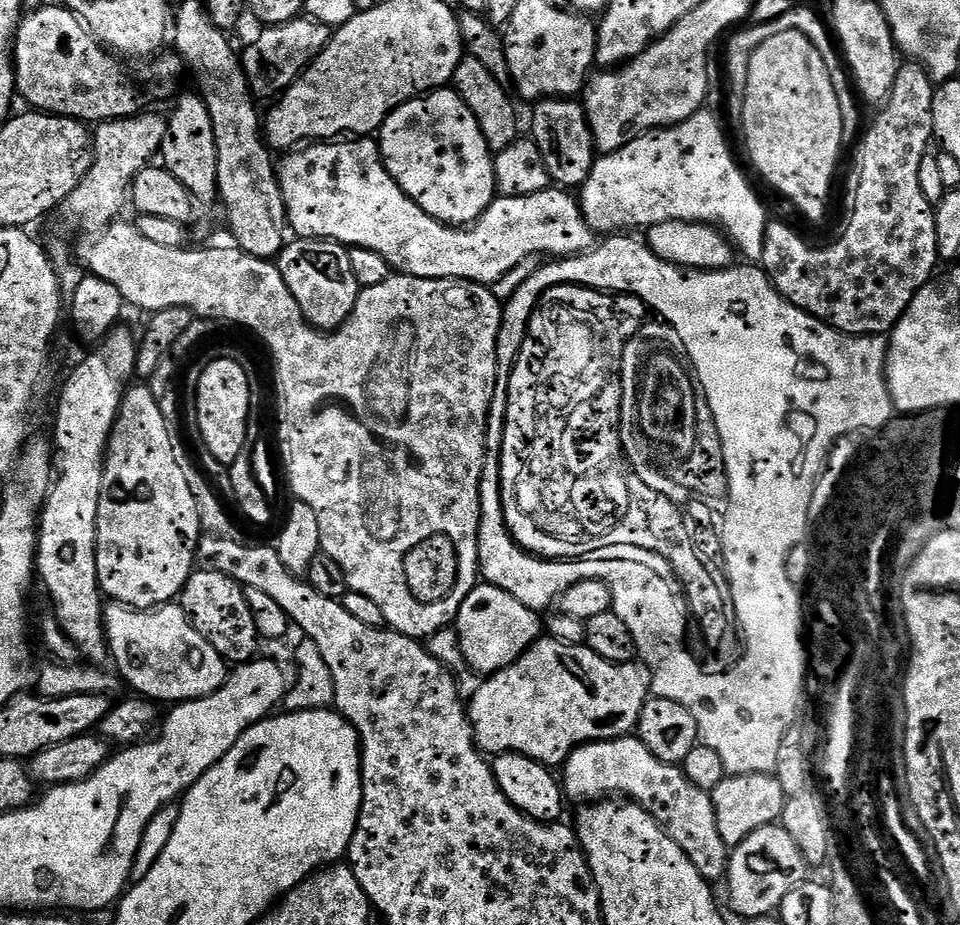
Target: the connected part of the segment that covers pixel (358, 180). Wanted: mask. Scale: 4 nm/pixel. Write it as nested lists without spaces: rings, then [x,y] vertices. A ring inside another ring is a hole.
[[[348,138],[343,142],[312,142],[307,146],[301,147],[299,150],[292,150],[281,156],[284,157],[282,157],[281,160],[279,157],[276,177],[280,179],[280,189],[284,195],[284,205],[288,211],[287,227],[291,229],[291,231],[293,228],[293,230],[296,231],[295,235],[297,237],[305,240],[335,240],[337,244],[343,244],[348,248],[374,250],[374,254],[382,254],[382,258],[386,258],[386,262],[393,270],[405,276],[426,278],[427,280],[466,280],[470,284],[491,286],[499,282],[506,274],[510,274],[510,270],[514,270],[514,266],[518,266],[523,260],[532,260],[536,258],[539,252],[546,256],[544,258],[565,258],[589,252],[594,247],[594,233],[592,227],[584,220],[584,214],[578,203],[577,197],[556,186],[550,186],[544,192],[530,194],[522,198],[500,196],[493,200],[492,205],[480,215],[475,224],[471,226],[453,226],[451,224],[443,224],[440,220],[435,220],[430,214],[426,214],[426,210],[422,210],[422,206],[415,204],[415,202],[400,189],[398,182],[394,182],[394,178],[386,170],[384,160],[380,157],[379,143],[377,143],[375,139]]]

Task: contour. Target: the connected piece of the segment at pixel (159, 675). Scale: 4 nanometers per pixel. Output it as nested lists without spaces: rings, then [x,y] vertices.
[[[169,602],[159,608],[141,609],[109,603],[104,610],[104,633],[108,636],[111,663],[116,663],[116,668],[120,671],[119,679],[136,691],[133,693],[155,703],[177,704],[208,697],[216,693],[230,675],[224,656],[218,654],[218,650],[203,638],[177,603]]]

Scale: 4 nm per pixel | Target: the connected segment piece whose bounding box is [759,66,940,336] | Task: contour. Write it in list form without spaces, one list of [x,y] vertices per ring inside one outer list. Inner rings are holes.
[[[907,67],[897,71],[892,92],[877,111],[881,112],[877,114],[872,129],[869,132],[867,129],[859,141],[860,157],[856,164],[860,173],[856,176],[852,213],[848,216],[844,233],[833,244],[815,248],[780,220],[773,219],[764,231],[764,249],[759,263],[772,279],[772,285],[791,304],[848,336],[884,336],[891,333],[902,314],[906,314],[910,302],[914,302],[918,293],[933,279],[932,271],[938,265],[940,251],[936,241],[936,213],[926,194],[922,194],[922,182],[918,182],[922,158],[929,155],[928,143],[931,145],[934,140],[934,81],[923,68]]]

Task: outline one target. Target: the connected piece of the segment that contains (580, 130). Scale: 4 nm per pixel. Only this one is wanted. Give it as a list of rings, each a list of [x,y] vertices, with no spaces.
[[[553,98],[539,101],[532,112],[532,132],[530,138],[542,150],[546,170],[552,184],[564,190],[576,190],[590,178],[592,165],[598,159],[596,143],[584,113],[583,103],[572,98]]]

